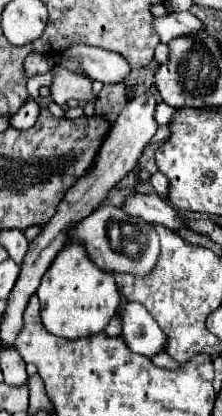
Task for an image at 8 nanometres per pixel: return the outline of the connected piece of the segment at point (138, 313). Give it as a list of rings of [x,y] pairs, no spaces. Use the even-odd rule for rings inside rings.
[[[127,302],[117,316],[121,320],[121,338],[133,352],[153,356],[163,350],[165,334],[147,314],[145,306],[139,302]]]

